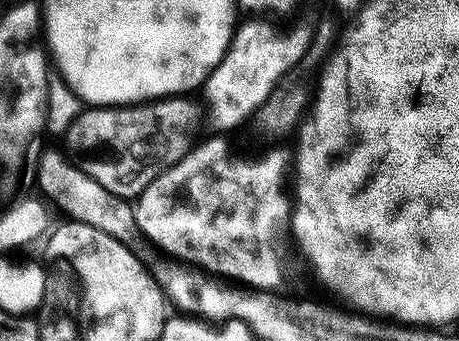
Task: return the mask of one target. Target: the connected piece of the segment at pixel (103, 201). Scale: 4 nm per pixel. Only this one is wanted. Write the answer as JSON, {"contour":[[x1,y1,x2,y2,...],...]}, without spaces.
{"contour":[[51,149,48,153,40,155,39,166,35,169,35,181,39,184,40,189,38,192,52,206,55,204,64,213,62,215,64,218,80,221,89,227,97,227,97,231,105,231,105,235,113,235,113,239,117,239,125,247,129,247,132,253,142,254,145,238,135,222,132,202,128,198,113,195,113,191,105,191,105,187,101,187,101,183,97,183,97,179,85,175,85,171,81,171,70,156,60,153]]}

